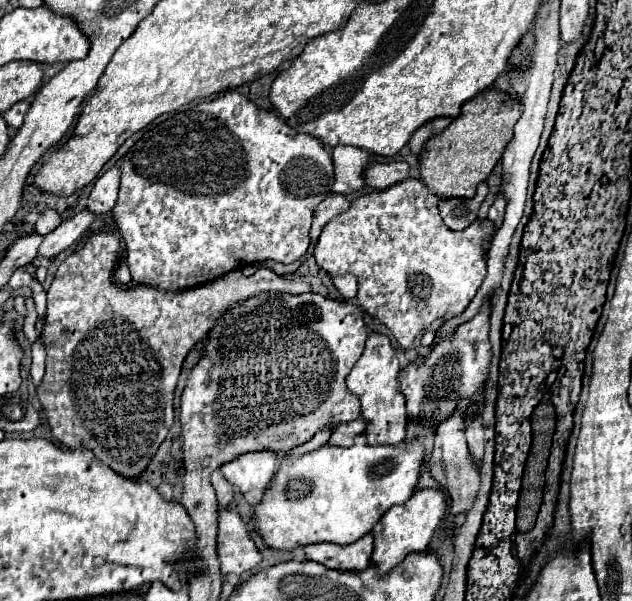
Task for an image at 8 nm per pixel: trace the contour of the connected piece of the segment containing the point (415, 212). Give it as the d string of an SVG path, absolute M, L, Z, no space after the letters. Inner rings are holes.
M409 178L387 190L361 194L353 200L351 208L343 216L333 218L323 228L319 242L313 250L317 266L325 270L329 276L357 276L359 306L373 318L381 320L393 332L399 346L405 350L411 348L415 338L423 330L431 328L437 320L453 318L467 308L467 304L473 300L473 296L485 280L485 248L491 244L497 232L491 220L479 218L469 228L453 232L443 224L437 210L437 202L439 196L431 196L431 192L427 192L427 186L419 184L419 180L415 178Z

